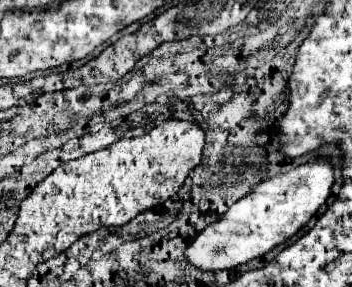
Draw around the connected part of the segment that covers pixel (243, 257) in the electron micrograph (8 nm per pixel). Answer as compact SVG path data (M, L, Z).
M317 159L289 173L275 175L257 185L255 191L231 205L223 217L207 225L185 249L185 259L201 271L223 271L263 257L273 247L293 237L327 201L333 185L333 169L327 159Z

